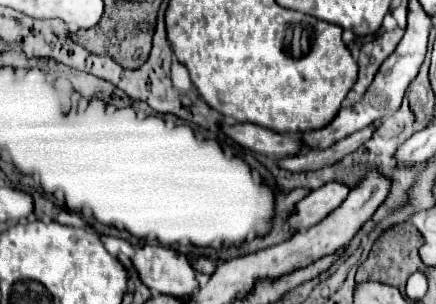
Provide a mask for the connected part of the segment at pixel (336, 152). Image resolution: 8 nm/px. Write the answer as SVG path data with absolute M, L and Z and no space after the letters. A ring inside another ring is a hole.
M370 126L370 128L364 128L360 132L354 132L350 134L348 138L336 142L334 146L326 148L326 150L308 150L308 154L298 154L296 158L284 158L280 160L278 164L290 172L304 172L304 170L318 170L318 168L324 168L324 166L330 166L332 162L338 162L340 158L344 158L346 154L354 152L358 146L362 146L370 136L372 136L372 130L376 126Z

